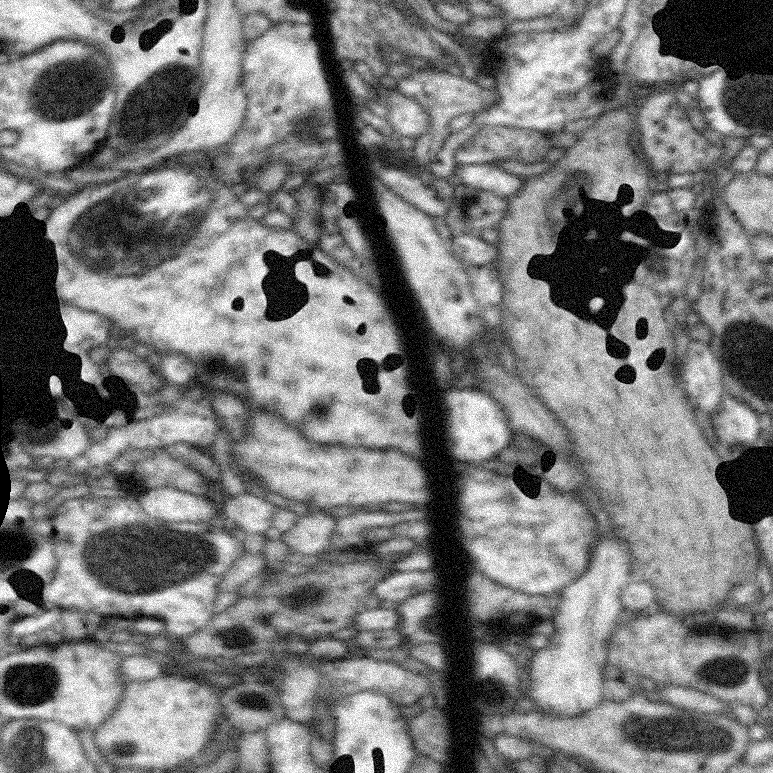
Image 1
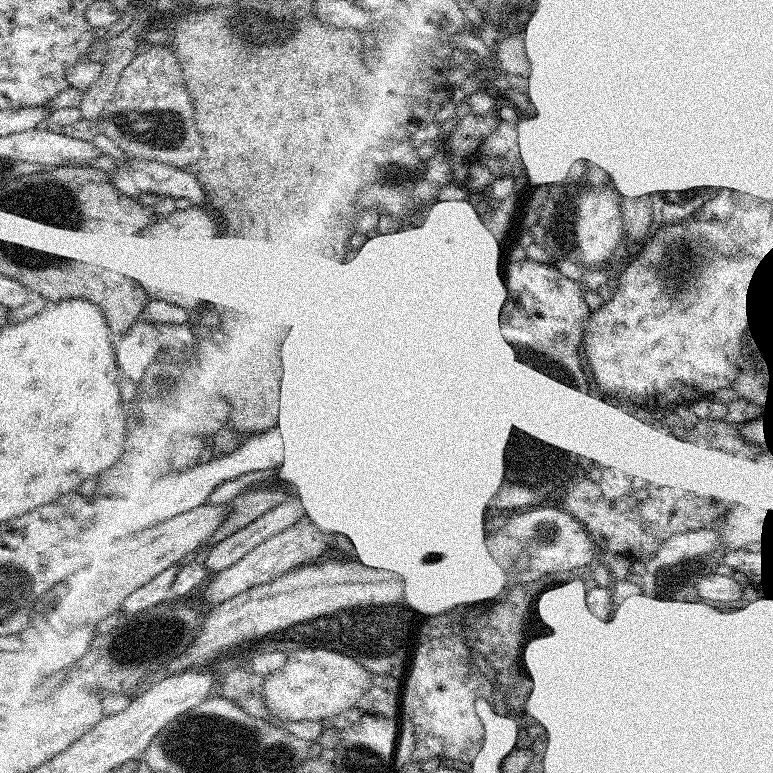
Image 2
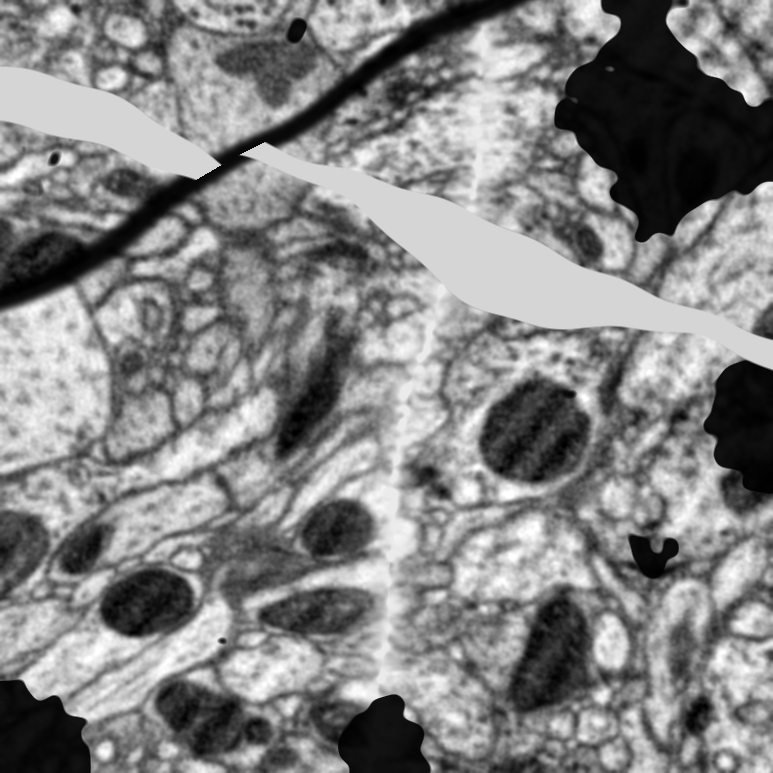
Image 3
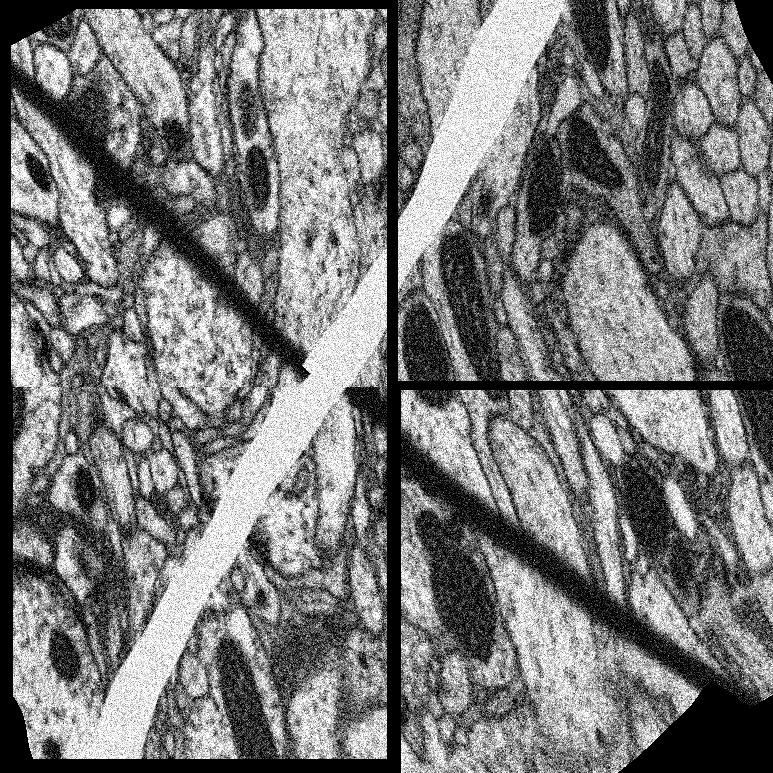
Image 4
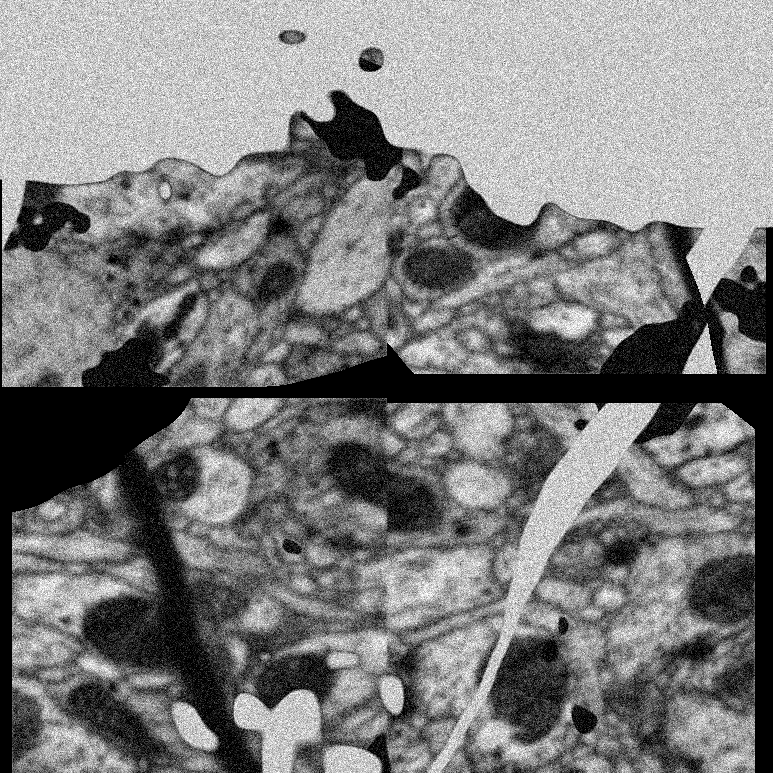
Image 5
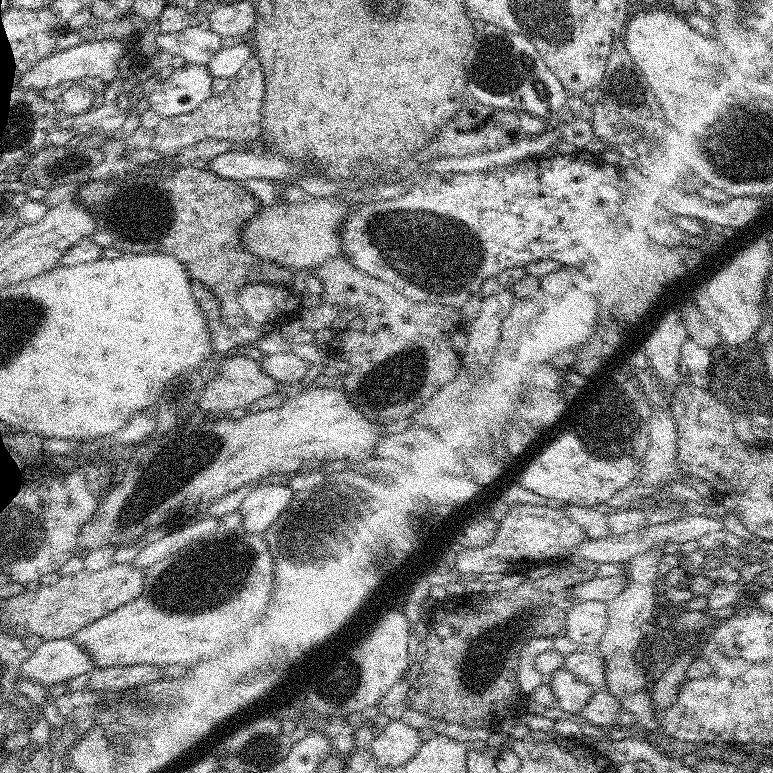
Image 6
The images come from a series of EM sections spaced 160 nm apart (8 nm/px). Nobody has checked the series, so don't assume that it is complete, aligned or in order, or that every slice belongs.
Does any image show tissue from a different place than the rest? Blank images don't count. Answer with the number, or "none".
4

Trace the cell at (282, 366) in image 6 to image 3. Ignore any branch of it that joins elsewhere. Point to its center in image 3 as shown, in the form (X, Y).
(189, 398)

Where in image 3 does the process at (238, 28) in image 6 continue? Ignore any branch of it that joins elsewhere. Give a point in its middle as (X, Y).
(129, 31)

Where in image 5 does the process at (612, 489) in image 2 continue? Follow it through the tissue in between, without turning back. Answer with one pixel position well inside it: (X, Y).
(572, 596)

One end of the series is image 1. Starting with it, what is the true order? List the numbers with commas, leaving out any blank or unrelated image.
1, 2, 3, 5, 6

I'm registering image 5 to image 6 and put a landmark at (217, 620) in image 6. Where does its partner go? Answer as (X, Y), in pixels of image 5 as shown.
(141, 592)

